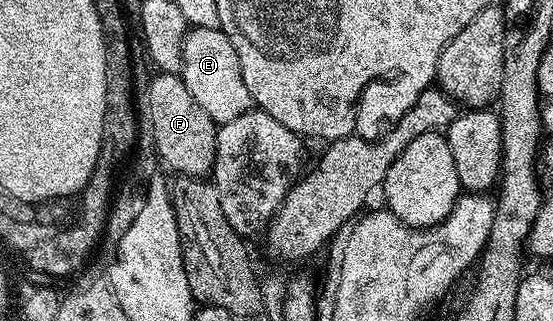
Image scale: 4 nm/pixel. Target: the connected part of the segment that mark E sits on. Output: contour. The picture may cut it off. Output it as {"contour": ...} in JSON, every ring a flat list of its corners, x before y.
{"contour":[[191,28,182,40,181,62,181,75,185,86,189,86,189,94,193,94,193,102,209,114,214,124,233,122,233,118,252,111,253,101,245,86,245,78,241,78,237,50,233,50,233,42,229,42,221,29]]}

